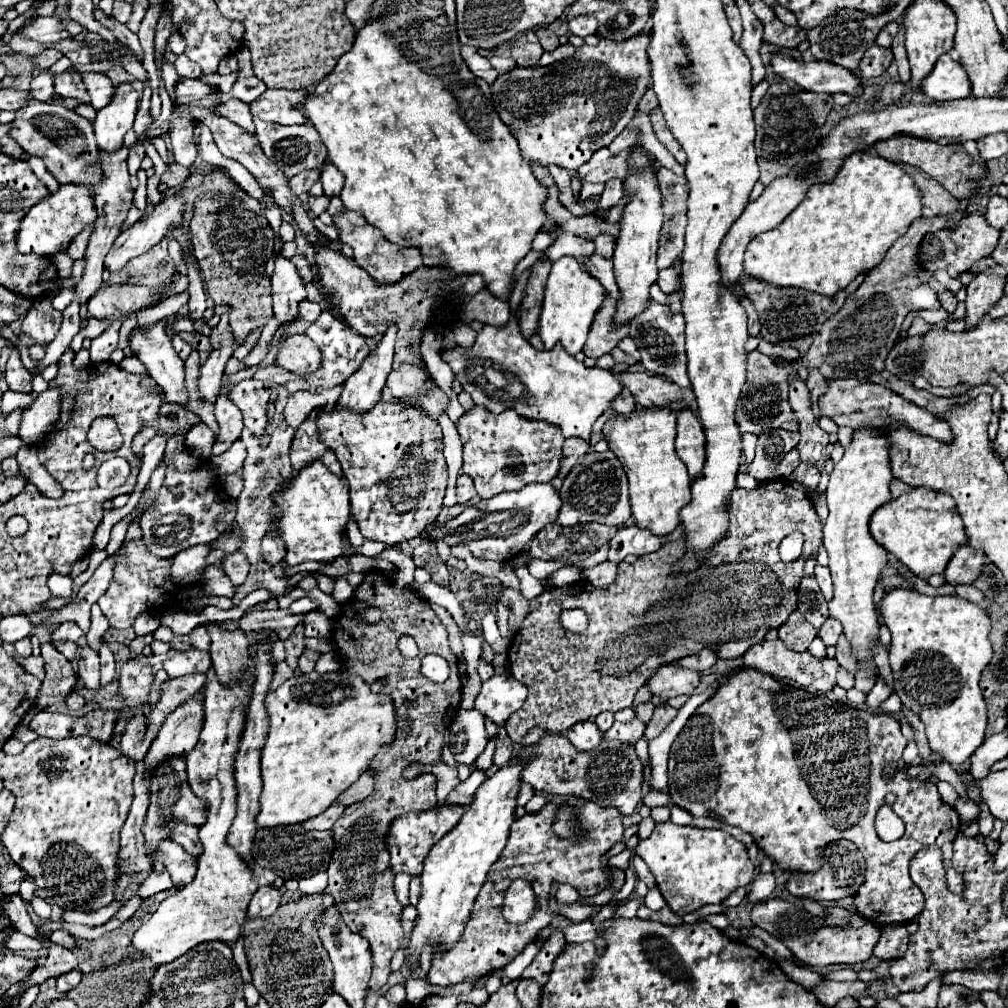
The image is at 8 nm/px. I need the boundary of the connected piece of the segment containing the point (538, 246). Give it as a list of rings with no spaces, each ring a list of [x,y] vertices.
[[[539,232],[532,242],[532,250],[542,252],[552,243],[552,236],[548,232]]]

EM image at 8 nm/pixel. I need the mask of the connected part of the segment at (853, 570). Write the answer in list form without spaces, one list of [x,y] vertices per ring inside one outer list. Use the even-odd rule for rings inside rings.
[[[859,429],[853,435],[851,445],[829,479],[827,505],[829,517],[823,529],[823,543],[829,553],[829,569],[833,577],[833,599],[829,601],[831,617],[839,619],[843,633],[851,643],[853,657],[859,667],[871,667],[873,645],[879,641],[879,619],[873,603],[873,589],[881,577],[881,571],[889,565],[889,553],[871,537],[869,515],[877,505],[891,501],[889,481],[893,479],[889,465],[889,441],[875,431]]]

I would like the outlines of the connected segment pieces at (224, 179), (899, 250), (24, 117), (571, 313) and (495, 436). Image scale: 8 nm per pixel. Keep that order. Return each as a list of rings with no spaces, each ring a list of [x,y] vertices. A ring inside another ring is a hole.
[[[223,167],[203,175],[203,183],[199,187],[199,197],[193,203],[193,219],[191,219],[191,245],[197,265],[201,269],[203,281],[207,285],[207,295],[213,299],[215,305],[229,305],[231,307],[231,329],[235,335],[237,345],[245,341],[251,329],[263,327],[271,313],[271,281],[265,275],[265,263],[271,257],[273,249],[273,231],[261,213],[259,201],[253,199],[247,191],[243,191]]]
[[[943,215],[919,217],[909,225],[905,237],[901,235],[895,241],[895,245],[887,251],[885,259],[873,271],[869,271],[861,287],[845,299],[845,305],[833,317],[823,323],[807,353],[807,361],[811,367],[827,373],[827,379],[849,375],[857,377],[859,381],[867,381],[867,377],[875,369],[883,369],[883,361],[901,331],[905,315],[919,309],[939,309],[937,293],[931,287],[923,285],[917,277],[919,265],[915,257],[923,235],[943,229],[949,221],[951,219]]]
[[[29,101],[25,107],[17,111],[15,125],[11,129],[11,137],[23,147],[25,153],[41,157],[49,169],[49,173],[61,185],[85,185],[95,191],[101,183],[101,155],[95,143],[91,121],[77,115],[75,111],[43,101]]]
[[[561,257],[553,263],[547,285],[545,285],[545,299],[539,315],[539,337],[545,345],[545,349],[551,349],[555,343],[561,343],[563,349],[571,355],[579,353],[583,349],[583,343],[587,339],[591,321],[599,305],[603,303],[605,289],[601,289],[601,283],[589,273],[581,271],[575,257]]]
[[[475,405],[455,423],[463,441],[463,473],[475,481],[481,499],[489,499],[503,491],[521,491],[529,483],[549,483],[561,463],[563,433],[547,421],[531,421],[515,409],[493,415],[489,409]]]

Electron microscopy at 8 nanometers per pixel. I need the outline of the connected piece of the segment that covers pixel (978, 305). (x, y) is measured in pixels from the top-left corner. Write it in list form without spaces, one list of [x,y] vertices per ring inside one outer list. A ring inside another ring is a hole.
[[[993,271],[975,273],[973,281],[967,285],[966,330],[970,329],[971,325],[977,325],[977,321],[989,313],[989,307],[999,301],[1005,281],[1005,275],[997,275]]]

